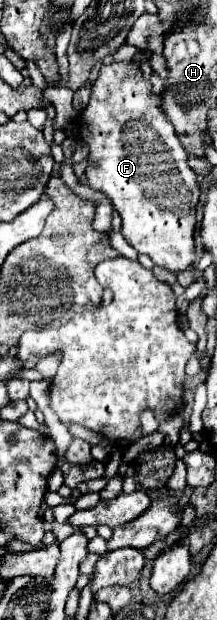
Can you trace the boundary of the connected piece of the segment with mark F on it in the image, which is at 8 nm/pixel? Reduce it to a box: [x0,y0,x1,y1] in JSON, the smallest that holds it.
[80,62,200,272]

